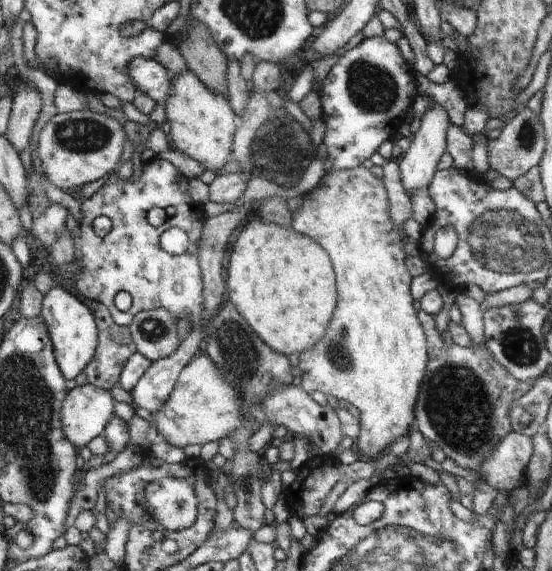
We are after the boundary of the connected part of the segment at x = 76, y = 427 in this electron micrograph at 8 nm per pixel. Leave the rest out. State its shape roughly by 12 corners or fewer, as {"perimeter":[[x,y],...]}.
{"perimeter":[[76,386],[62,401],[65,437],[79,450],[115,415],[110,390]]}

